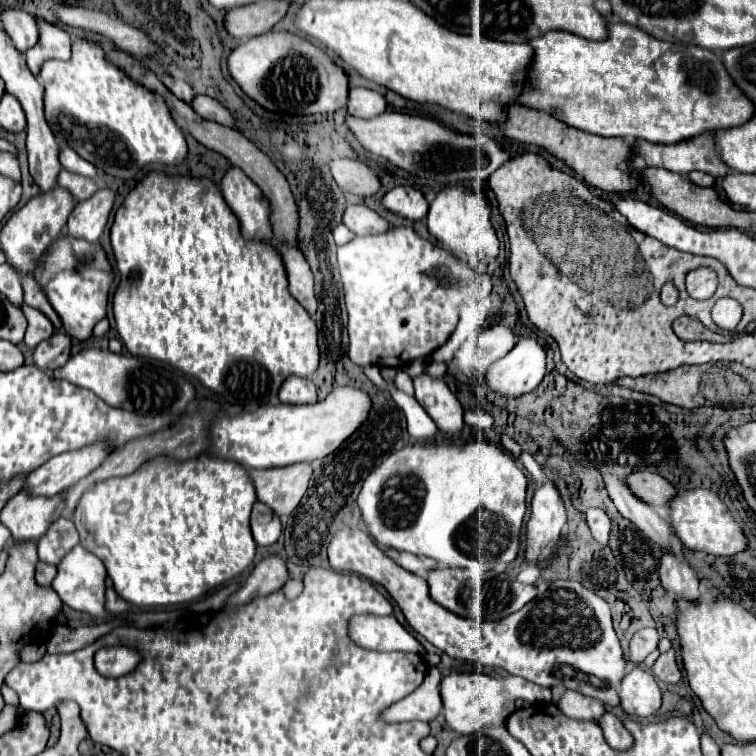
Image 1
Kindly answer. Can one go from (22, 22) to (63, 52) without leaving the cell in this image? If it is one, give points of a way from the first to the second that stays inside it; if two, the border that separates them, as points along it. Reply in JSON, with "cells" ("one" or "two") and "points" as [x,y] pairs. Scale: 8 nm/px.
{"cells":"two","points":[[24,54],[31,47],[36,46],[37,41],[39,40],[40,31],[38,30],[37,22],[35,21],[34,16]]}

